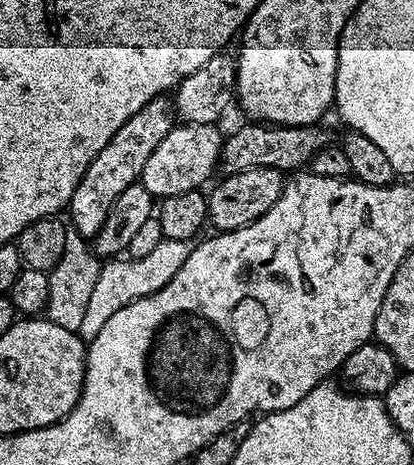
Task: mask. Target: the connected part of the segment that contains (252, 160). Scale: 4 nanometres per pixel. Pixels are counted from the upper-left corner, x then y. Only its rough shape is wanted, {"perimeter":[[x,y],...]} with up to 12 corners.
{"perimeter":[[245,123],[222,143],[223,176],[294,172],[331,143],[324,126]]}

